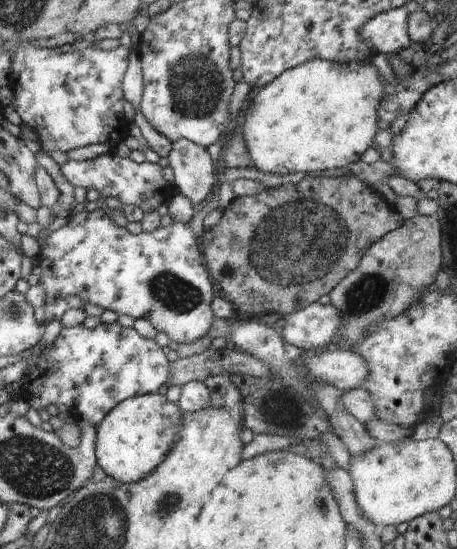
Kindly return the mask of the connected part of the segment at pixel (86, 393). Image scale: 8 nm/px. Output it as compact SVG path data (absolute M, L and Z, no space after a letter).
M101 323L88 329L82 324L65 327L53 343L47 345L36 363L19 380L17 397L25 398L30 408L46 410L49 404L71 411L76 420L85 420L95 428L125 399L157 393L170 382L172 356L166 356L154 340L143 338L134 327Z

